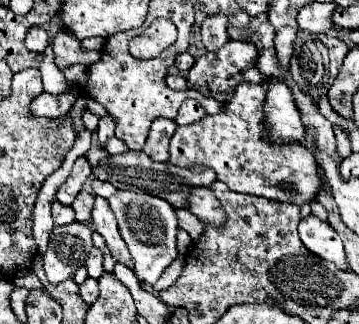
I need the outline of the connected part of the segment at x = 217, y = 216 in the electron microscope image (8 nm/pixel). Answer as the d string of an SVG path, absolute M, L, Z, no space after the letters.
M198 186L192 190L192 194L188 198L188 210L192 214L196 214L198 220L202 220L206 224L214 224L214 226L224 224L224 218L226 218L218 198L214 196L214 192L208 186Z

